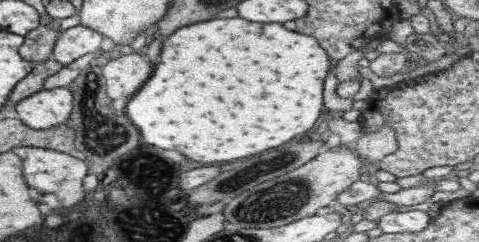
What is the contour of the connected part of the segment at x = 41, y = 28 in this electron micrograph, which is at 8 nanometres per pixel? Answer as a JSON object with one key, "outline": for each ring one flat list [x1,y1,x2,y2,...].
{"outline":[[53,18,49,24,38,25,23,35,23,43,18,48,22,59,30,63,46,61,51,57,53,45,60,32,59,20]]}

